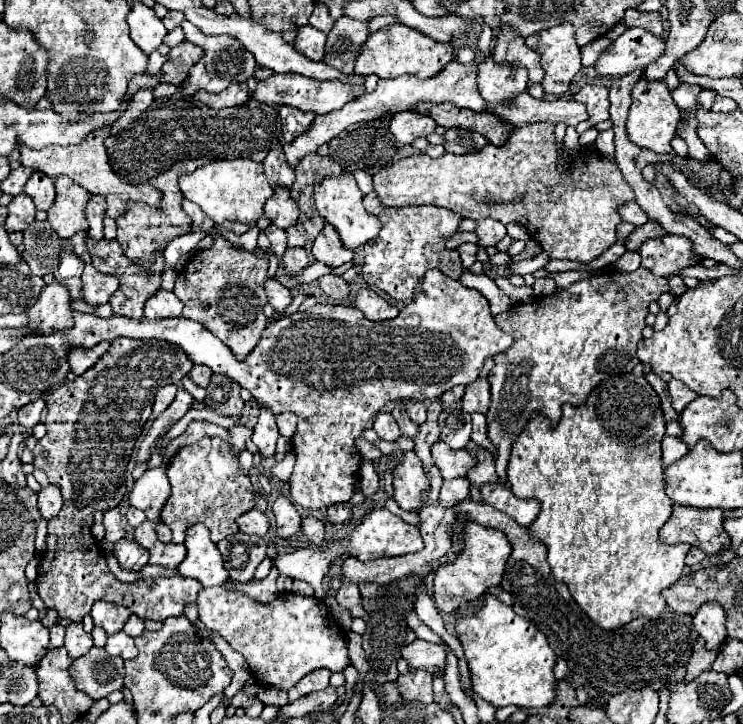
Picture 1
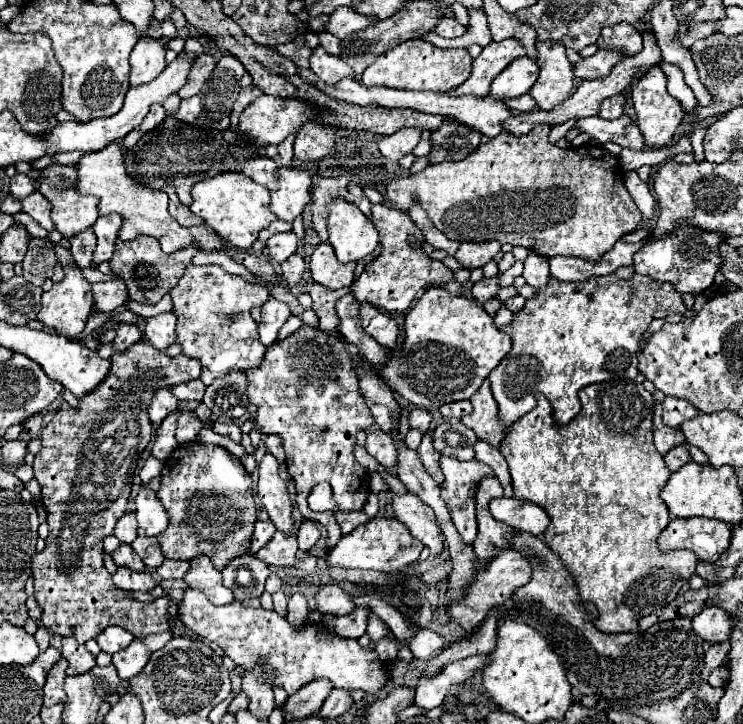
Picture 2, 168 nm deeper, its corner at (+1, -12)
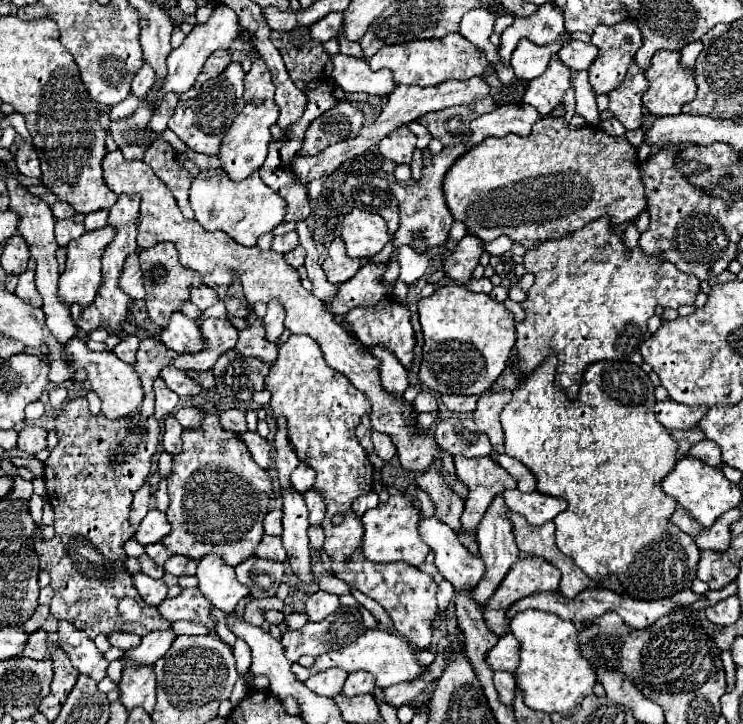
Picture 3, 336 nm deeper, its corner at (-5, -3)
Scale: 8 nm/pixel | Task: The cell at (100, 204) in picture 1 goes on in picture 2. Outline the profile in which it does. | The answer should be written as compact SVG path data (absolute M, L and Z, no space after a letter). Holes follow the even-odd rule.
M106 214L106 216L100 216L96 220L96 224L92 226L96 236L98 236L98 246L96 246L94 260L92 260L94 264L112 260L116 240L118 240L118 234L120 234L120 226L122 226L122 216L120 214Z

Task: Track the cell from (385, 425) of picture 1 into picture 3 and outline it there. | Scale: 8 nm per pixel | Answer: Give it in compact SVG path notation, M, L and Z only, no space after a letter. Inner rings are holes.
M372 431L372 441L374 441L374 451L378 453L380 459L390 461L390 459L396 455L396 447L394 447L394 443L392 443L392 437L388 437L386 433Z

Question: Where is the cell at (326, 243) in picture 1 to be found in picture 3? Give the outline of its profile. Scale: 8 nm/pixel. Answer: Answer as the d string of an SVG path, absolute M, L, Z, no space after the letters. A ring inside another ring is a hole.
M334 239L330 249L328 249L328 255L322 263L322 269L328 277L330 283L344 283L346 279L354 277L354 273L362 267L362 259L350 259L344 251L344 243L342 239Z

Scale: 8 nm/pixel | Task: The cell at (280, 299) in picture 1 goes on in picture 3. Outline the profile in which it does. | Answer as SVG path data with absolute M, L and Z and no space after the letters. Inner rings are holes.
M278 299L268 301L268 313L264 317L264 327L266 327L266 339L268 341L276 341L282 335L282 331L284 331L284 317L286 317L284 305Z

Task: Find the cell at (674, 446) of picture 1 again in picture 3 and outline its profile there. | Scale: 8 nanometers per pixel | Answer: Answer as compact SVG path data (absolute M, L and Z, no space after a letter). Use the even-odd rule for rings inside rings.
M708 439L692 445L686 455L696 457L696 459L702 459L702 461L710 463L712 467L720 467L720 463L722 463L722 459L720 459L720 449L716 447L716 443L712 443L712 441L708 441Z

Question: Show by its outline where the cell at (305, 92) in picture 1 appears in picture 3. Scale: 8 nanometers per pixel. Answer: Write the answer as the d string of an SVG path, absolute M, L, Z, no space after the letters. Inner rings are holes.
M270 99L270 101L256 101L256 103L246 103L246 107L242 109L242 113L234 119L234 123L228 127L226 139L220 147L220 161L222 161L222 169L230 175L230 179L240 181L248 175L252 175L266 159L266 151L268 145L272 141L272 125L276 125L280 115L280 107Z

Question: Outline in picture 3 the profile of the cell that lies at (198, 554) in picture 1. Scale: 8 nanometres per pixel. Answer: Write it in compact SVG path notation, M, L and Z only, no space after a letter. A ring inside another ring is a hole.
M206 555L198 563L198 589L210 599L210 603L224 613L232 613L242 597L250 593L248 587L238 583L234 569L228 567L218 555Z

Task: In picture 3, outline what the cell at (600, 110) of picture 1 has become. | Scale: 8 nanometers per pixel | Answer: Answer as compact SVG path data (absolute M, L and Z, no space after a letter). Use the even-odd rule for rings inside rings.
M632 65L624 83L610 91L610 111L626 129L640 129L642 125L642 95L648 91L644 73Z

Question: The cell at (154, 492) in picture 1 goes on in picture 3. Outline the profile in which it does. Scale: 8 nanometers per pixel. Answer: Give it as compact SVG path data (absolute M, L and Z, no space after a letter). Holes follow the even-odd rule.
M148 511L148 515L142 519L142 523L136 529L136 541L146 545L146 543L158 543L164 535L168 535L170 523L166 519L166 513L162 511Z

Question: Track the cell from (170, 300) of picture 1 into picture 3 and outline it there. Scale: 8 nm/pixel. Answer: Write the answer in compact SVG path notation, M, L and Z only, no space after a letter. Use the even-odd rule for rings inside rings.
M172 313L168 325L160 331L160 341L176 353L192 353L204 347L198 325L182 313Z

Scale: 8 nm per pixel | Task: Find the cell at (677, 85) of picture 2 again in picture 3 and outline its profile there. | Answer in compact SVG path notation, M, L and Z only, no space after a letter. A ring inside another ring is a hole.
M692 41L680 51L680 67L682 69L694 69L694 61L698 53L702 51L702 41Z

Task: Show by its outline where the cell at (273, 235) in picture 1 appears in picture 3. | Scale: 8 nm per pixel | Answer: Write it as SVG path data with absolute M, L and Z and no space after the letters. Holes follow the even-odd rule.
M290 231L290 233L284 233L284 235L278 235L278 237L274 237L274 241L272 241L272 249L276 251L276 253L288 253L288 251L292 251L292 249L296 249L298 247L298 233L296 231Z

